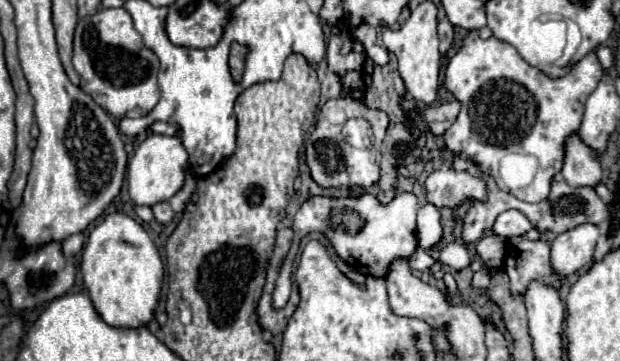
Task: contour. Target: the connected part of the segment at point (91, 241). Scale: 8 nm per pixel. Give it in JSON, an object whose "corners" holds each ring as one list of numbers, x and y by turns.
{"corners":[[114,213,94,227,82,253,82,275,90,299,100,317,114,329,140,329,154,321,164,265,148,233,132,217]]}

